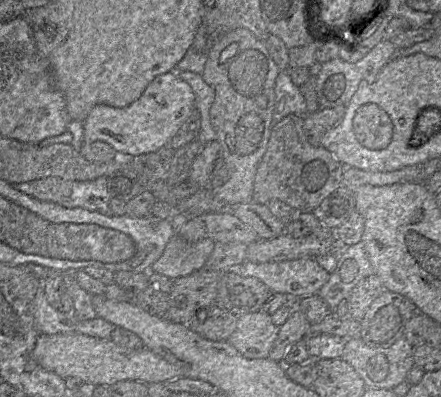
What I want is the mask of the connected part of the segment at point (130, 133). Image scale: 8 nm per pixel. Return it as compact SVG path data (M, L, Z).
M169 71L156 76L143 94L123 108L96 105L83 121L85 142L103 141L112 146L123 159L155 152L170 146L171 138L195 108L195 95L191 86Z

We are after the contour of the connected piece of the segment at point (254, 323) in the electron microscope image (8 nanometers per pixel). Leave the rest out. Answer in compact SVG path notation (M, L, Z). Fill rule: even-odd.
M263 310L238 317L228 342L248 359L268 358L278 334L272 317Z

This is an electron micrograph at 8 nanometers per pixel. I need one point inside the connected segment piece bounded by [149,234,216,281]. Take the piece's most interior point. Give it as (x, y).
(180, 258)

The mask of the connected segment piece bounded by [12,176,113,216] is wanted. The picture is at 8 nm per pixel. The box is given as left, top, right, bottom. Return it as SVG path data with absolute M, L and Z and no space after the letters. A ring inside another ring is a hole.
M101 176L90 181L72 181L58 177L46 177L12 185L26 195L41 201L54 202L66 208L83 208L99 212L105 216L113 216L109 207L111 196L107 188L107 176Z

